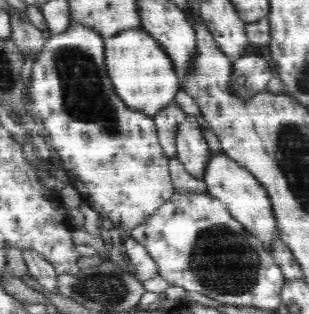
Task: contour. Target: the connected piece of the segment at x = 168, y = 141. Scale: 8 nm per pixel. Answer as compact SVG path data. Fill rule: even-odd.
M176 100L171 101L166 108L153 116L157 125L159 144L169 158L174 158L177 155L174 136L178 125L185 122L186 116L187 114L180 108Z

